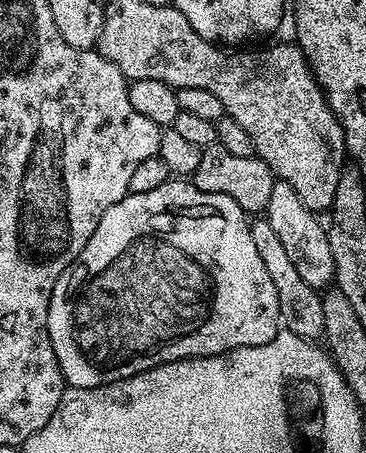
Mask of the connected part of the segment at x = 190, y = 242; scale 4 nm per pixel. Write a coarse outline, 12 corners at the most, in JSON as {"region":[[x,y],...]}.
{"region":[[170,178],[52,291],[64,383],[270,342],[249,213]]}

